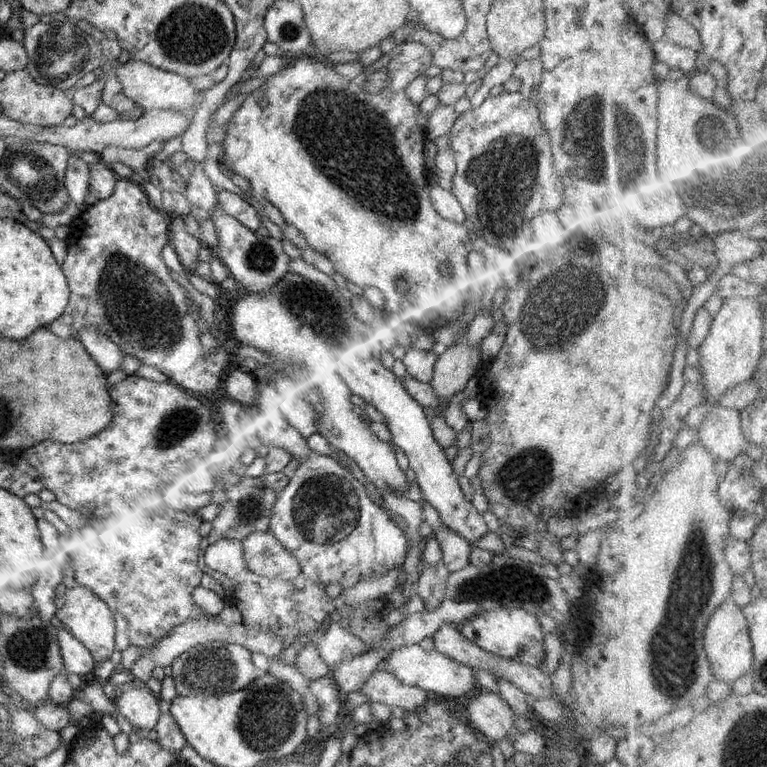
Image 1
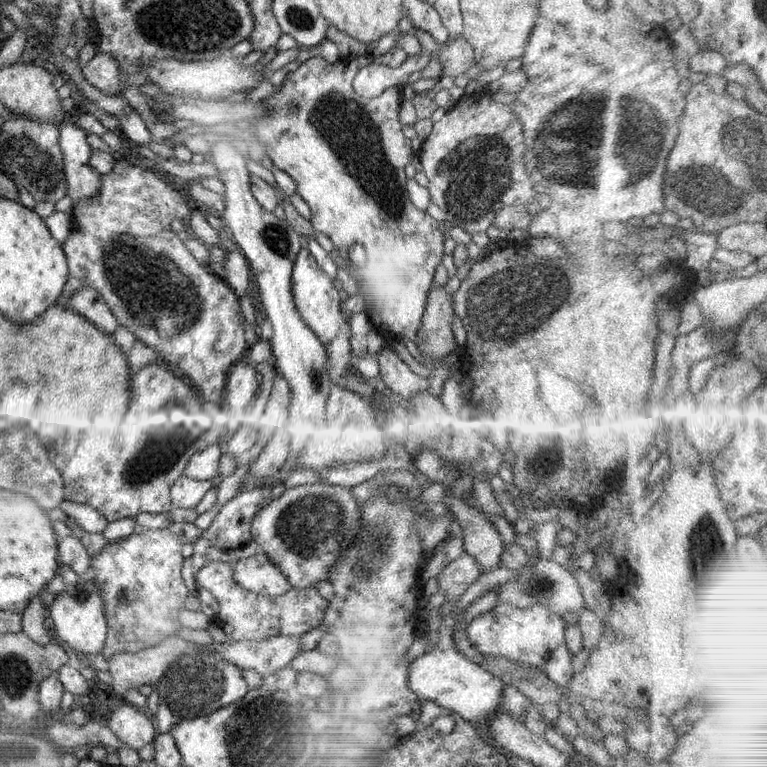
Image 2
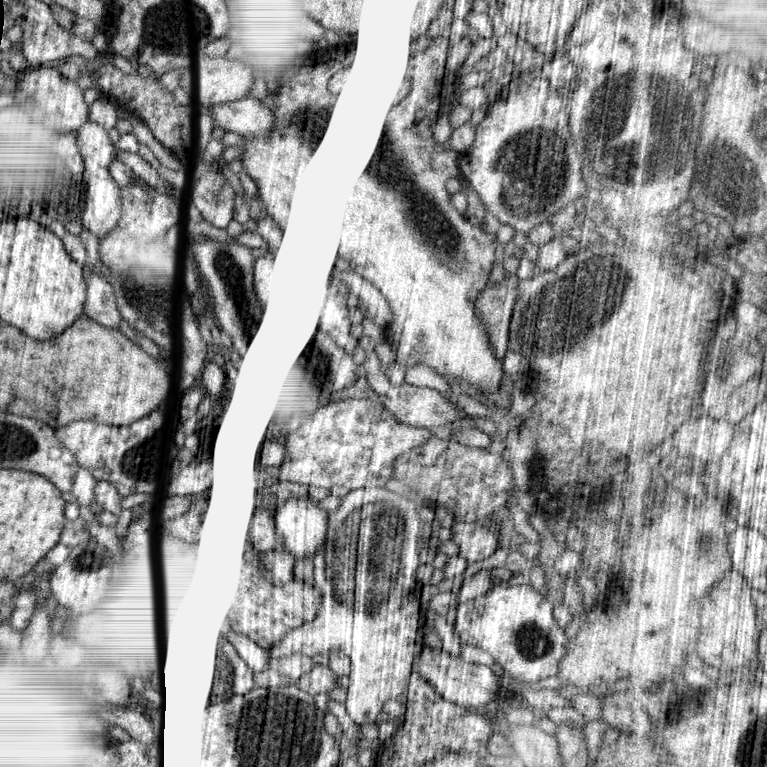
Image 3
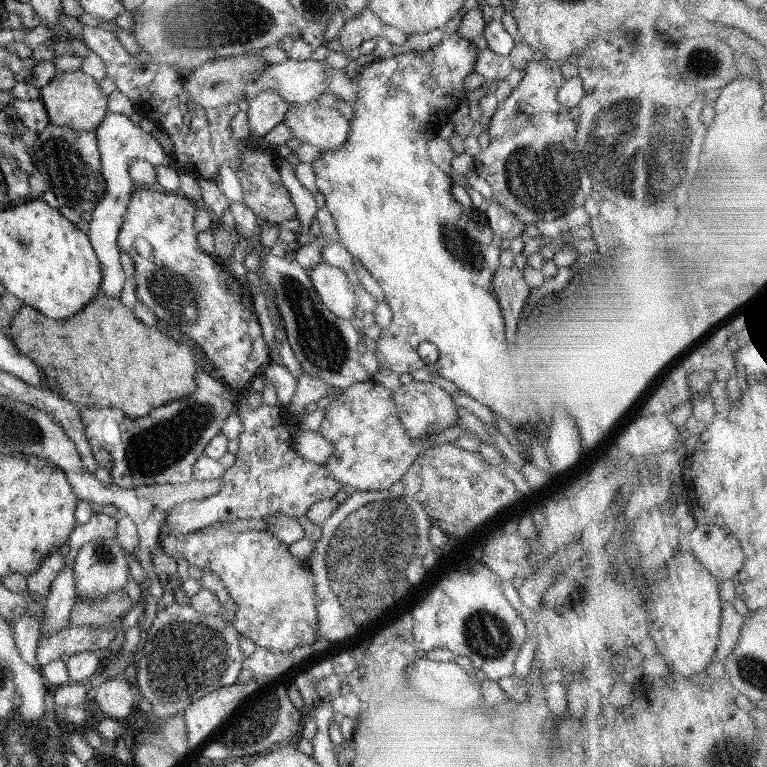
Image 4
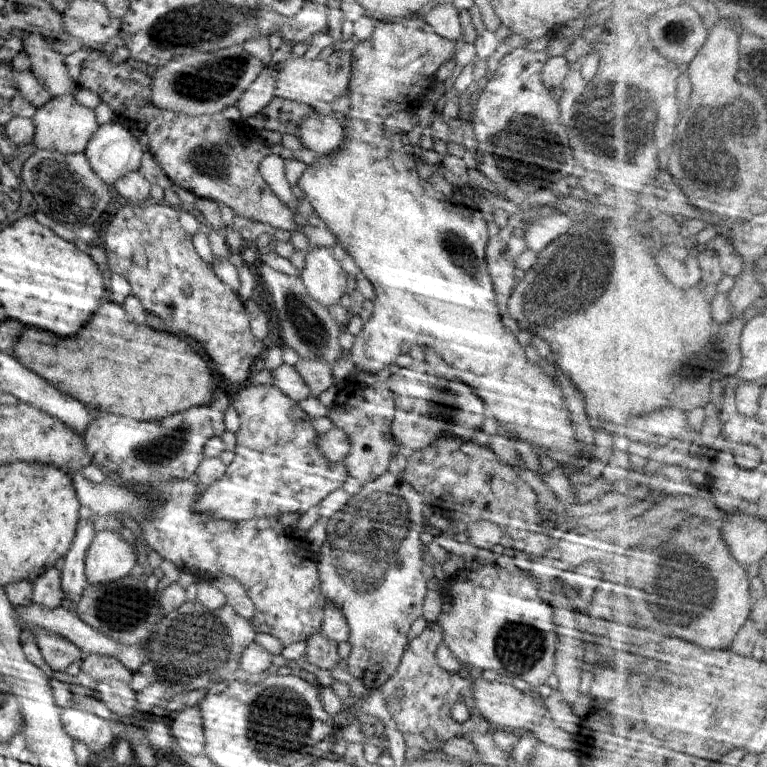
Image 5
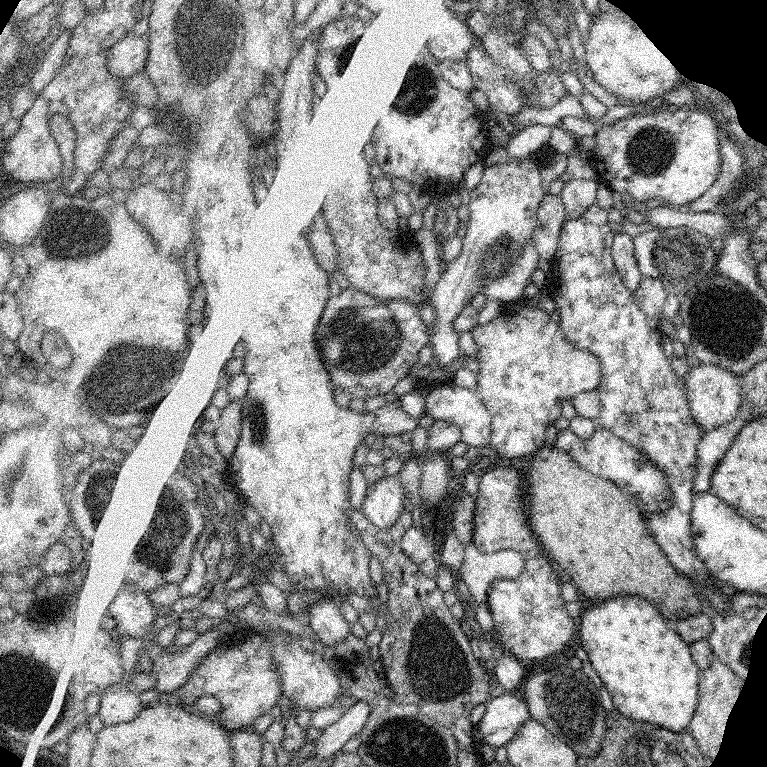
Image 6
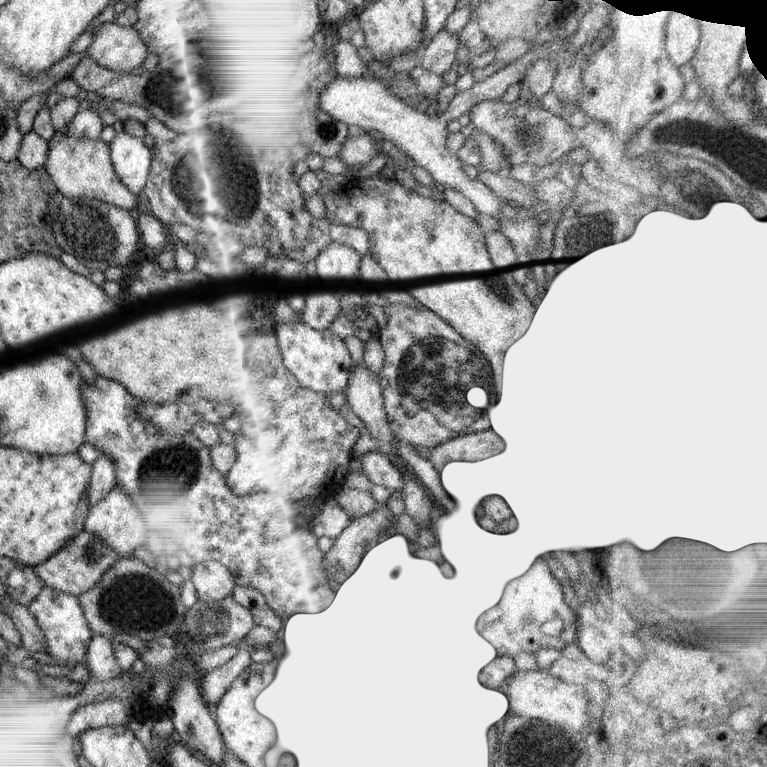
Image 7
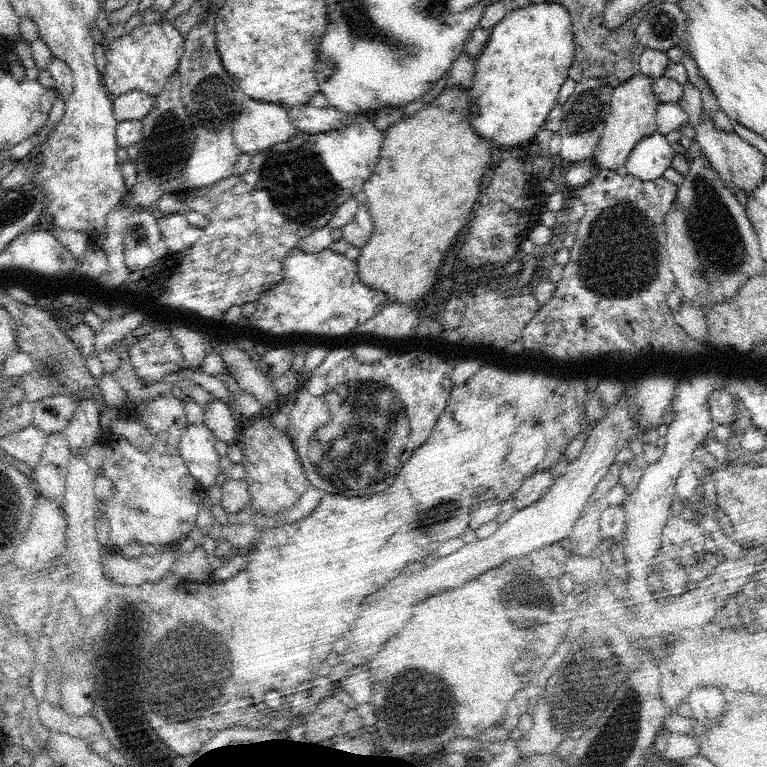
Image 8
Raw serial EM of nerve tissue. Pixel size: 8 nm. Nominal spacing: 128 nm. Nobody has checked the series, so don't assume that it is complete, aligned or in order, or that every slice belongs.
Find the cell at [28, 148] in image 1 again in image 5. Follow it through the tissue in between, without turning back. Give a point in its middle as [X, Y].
[64, 187]

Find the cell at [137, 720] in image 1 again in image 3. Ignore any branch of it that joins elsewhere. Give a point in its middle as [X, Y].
[111, 685]

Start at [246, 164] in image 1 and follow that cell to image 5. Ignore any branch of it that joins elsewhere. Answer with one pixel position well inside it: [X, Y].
[424, 253]

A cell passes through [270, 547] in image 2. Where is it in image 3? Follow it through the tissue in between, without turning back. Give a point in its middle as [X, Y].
[301, 522]

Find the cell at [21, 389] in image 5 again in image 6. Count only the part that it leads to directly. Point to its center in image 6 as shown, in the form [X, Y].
[641, 398]

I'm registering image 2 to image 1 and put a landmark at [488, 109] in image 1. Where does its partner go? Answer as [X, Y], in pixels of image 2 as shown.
[461, 120]

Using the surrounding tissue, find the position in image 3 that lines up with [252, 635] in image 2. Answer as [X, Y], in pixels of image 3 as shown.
[260, 635]

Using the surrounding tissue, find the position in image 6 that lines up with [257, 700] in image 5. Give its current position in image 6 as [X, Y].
[663, 180]

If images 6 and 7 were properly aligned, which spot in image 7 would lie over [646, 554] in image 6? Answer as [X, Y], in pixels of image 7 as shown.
[94, 355]

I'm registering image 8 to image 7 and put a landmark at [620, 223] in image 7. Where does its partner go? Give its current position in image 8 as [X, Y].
[543, 615]

